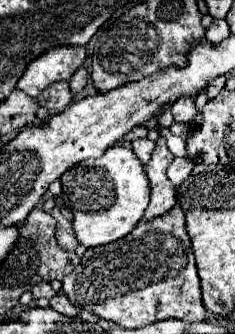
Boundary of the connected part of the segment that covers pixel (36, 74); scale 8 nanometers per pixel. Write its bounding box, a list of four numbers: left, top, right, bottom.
[16,46,86,96]

